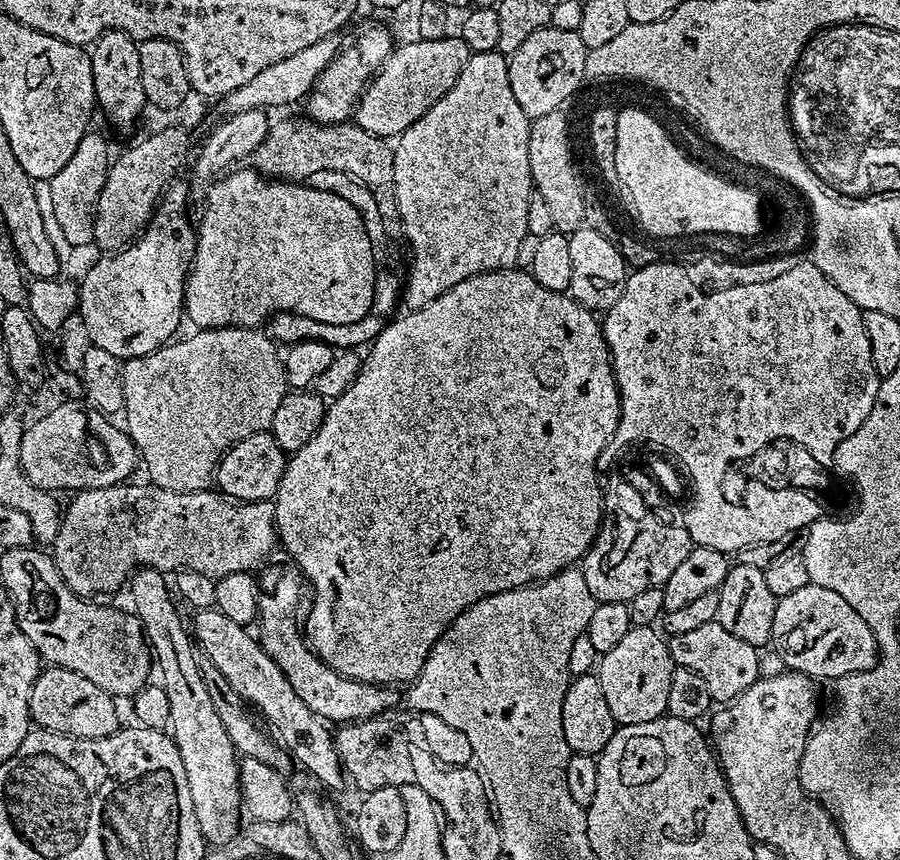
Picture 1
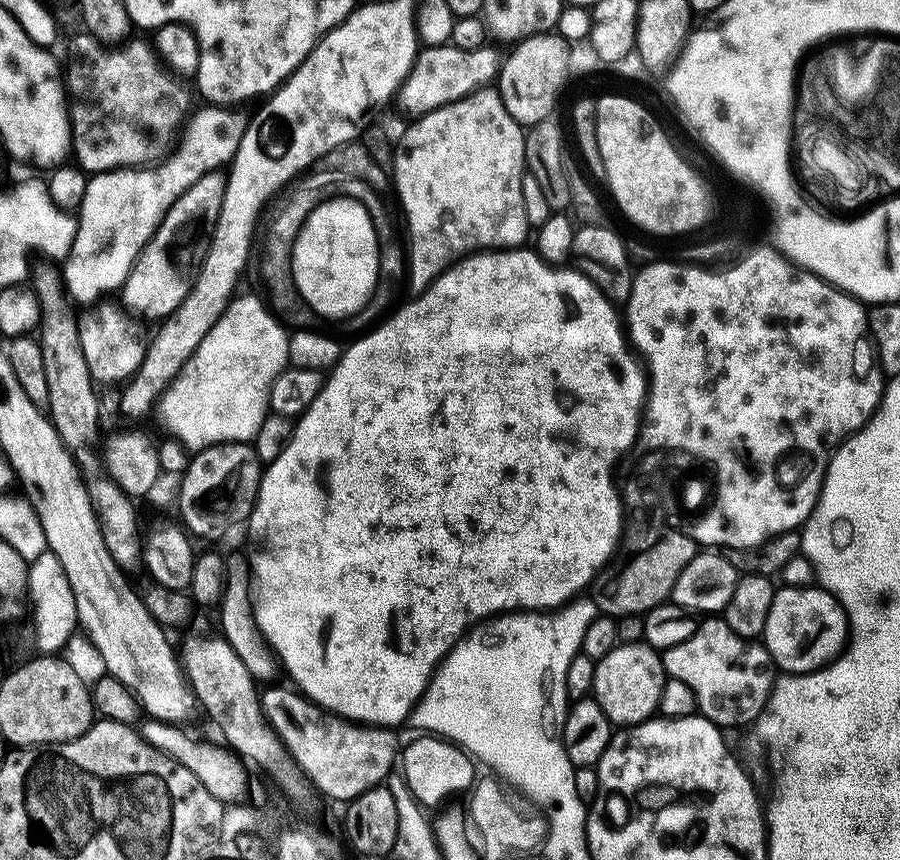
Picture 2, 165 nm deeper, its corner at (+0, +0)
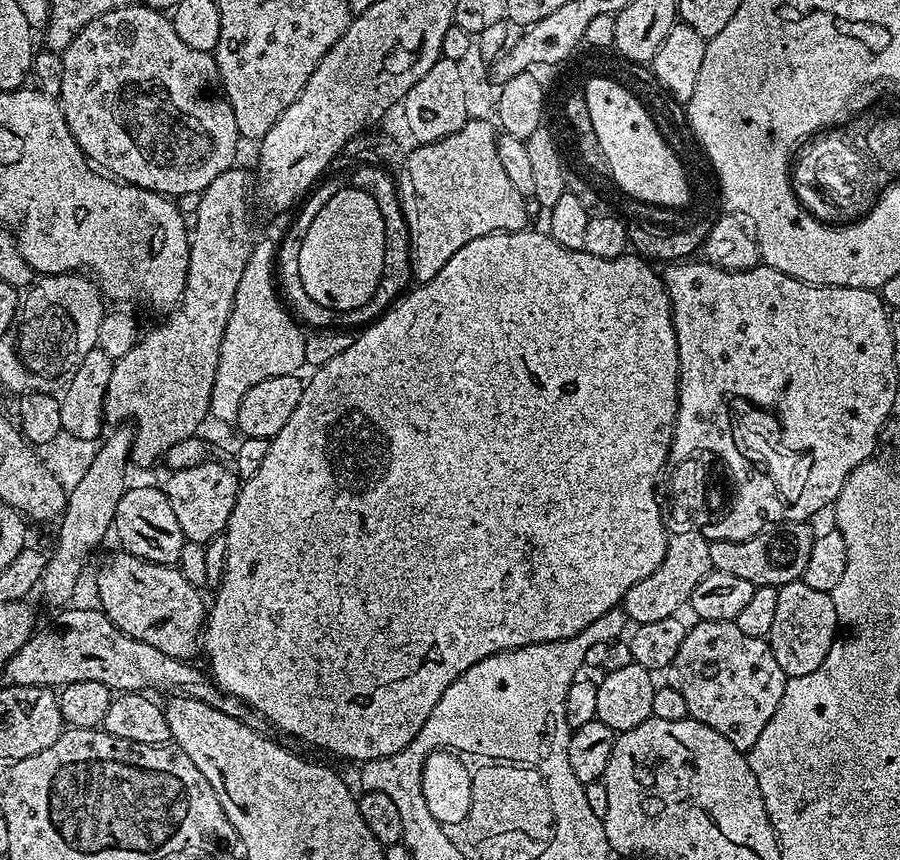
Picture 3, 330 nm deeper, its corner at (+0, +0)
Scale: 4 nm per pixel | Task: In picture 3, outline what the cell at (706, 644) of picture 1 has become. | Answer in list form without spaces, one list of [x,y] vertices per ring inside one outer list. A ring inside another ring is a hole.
[[[701,620],[693,625],[688,628],[682,646],[678,646],[674,662],[670,662],[666,669],[667,687],[682,694],[691,719],[710,726],[710,730],[718,730],[718,734],[722,734],[722,738],[730,741],[735,748],[752,748],[754,742],[758,742],[758,734],[766,730],[766,722],[770,722],[774,710],[778,710],[778,702],[782,702],[786,679],[782,666],[778,666],[778,658],[774,658],[767,639],[742,634],[742,630],[738,630],[736,623],[731,620]]]

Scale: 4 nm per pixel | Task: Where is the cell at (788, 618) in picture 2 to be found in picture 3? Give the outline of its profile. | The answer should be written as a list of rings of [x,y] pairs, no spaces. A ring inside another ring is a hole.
[[[803,579],[781,586],[778,590],[774,626],[766,639],[771,644],[774,658],[778,658],[778,666],[782,666],[785,677],[801,676],[810,674],[810,670],[818,670],[837,635],[836,611],[829,593],[814,590],[814,586],[806,586]]]

